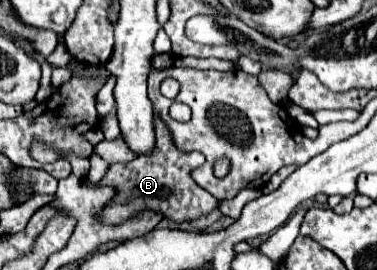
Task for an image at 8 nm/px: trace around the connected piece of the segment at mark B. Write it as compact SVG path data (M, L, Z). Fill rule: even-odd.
M159 118L155 120L155 132L157 148L151 156L139 156L127 164L111 164L101 182L97 182L113 184L113 188L117 188L117 196L113 196L113 200L109 200L109 208L105 208L105 224L121 224L121 220L129 220L129 216L137 216L137 212L145 212L145 208L161 212L163 218L181 224L209 214L219 206L219 200L213 198L207 190L199 188L189 174L195 166L205 162L205 156L199 152L177 152L177 148L171 144L169 130Z

